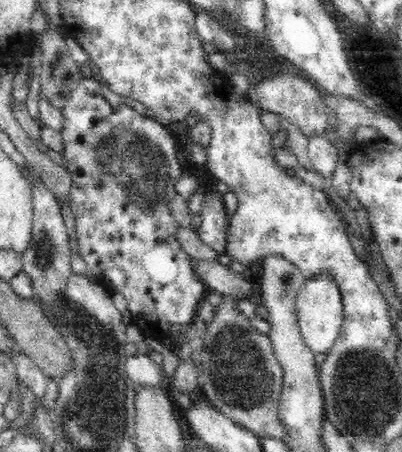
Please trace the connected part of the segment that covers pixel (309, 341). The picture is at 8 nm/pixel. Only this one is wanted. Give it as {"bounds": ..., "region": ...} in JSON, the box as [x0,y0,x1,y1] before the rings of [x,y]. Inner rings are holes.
{"bounds":[295,278,343,361],"region":[[[325,278],[307,279],[300,288],[295,302],[296,327],[304,349],[317,361],[323,358],[335,344],[340,331],[343,306],[335,284]]]}

